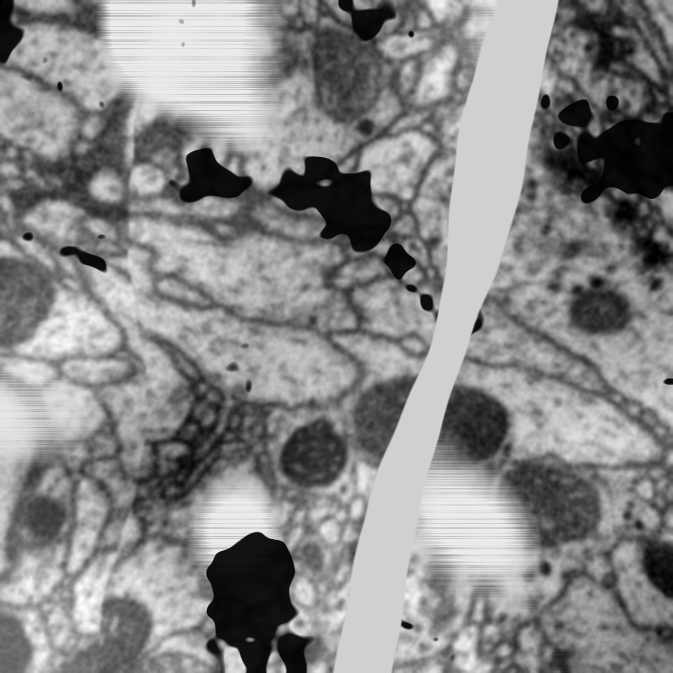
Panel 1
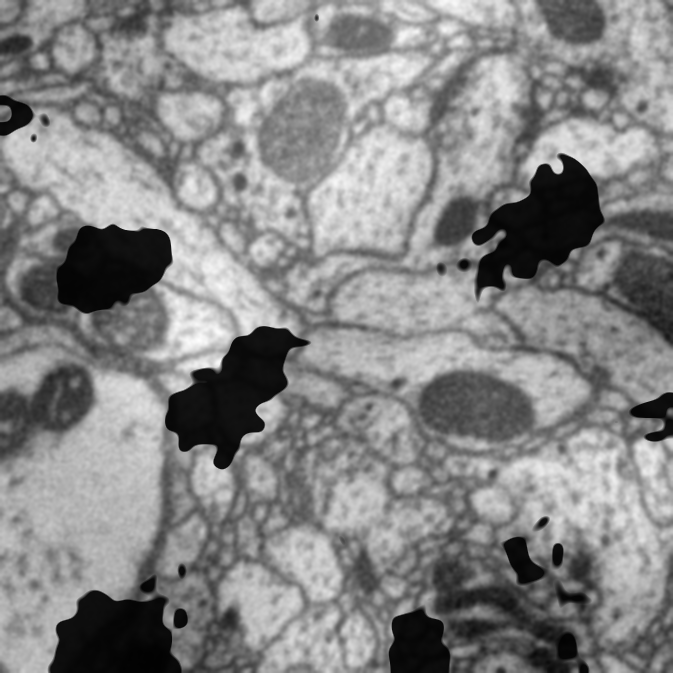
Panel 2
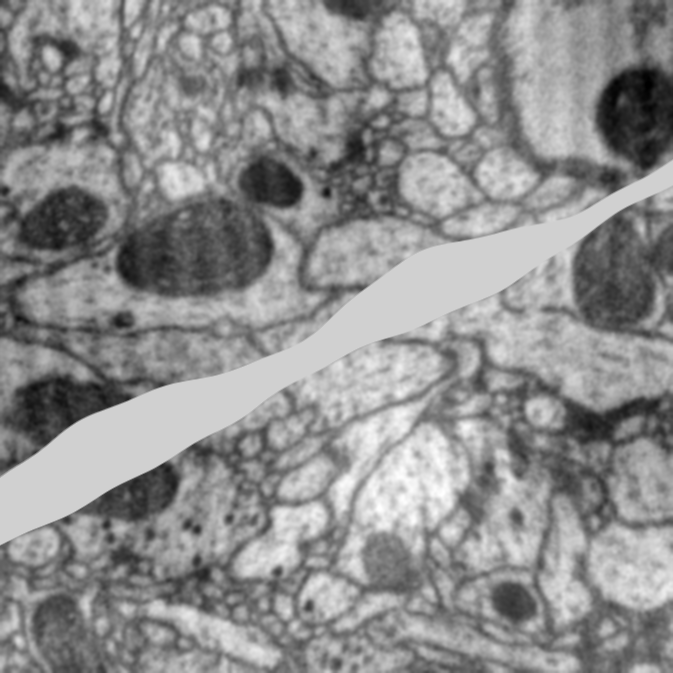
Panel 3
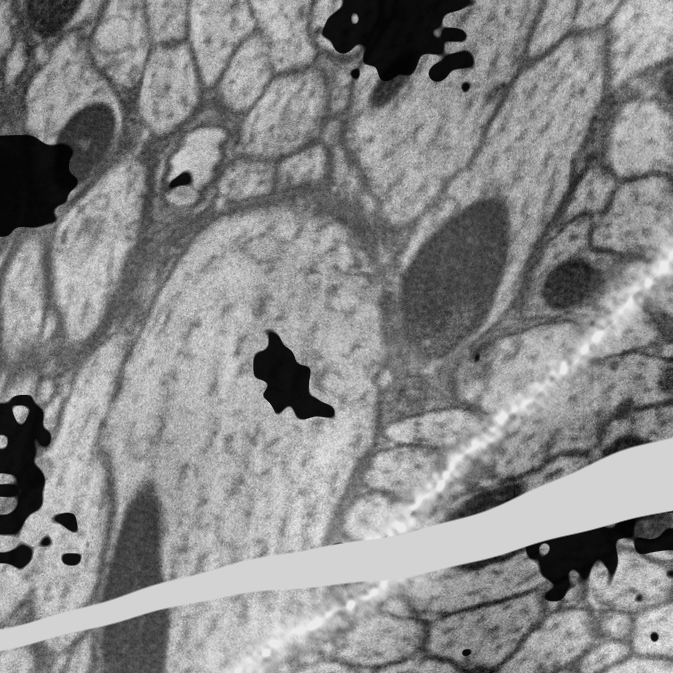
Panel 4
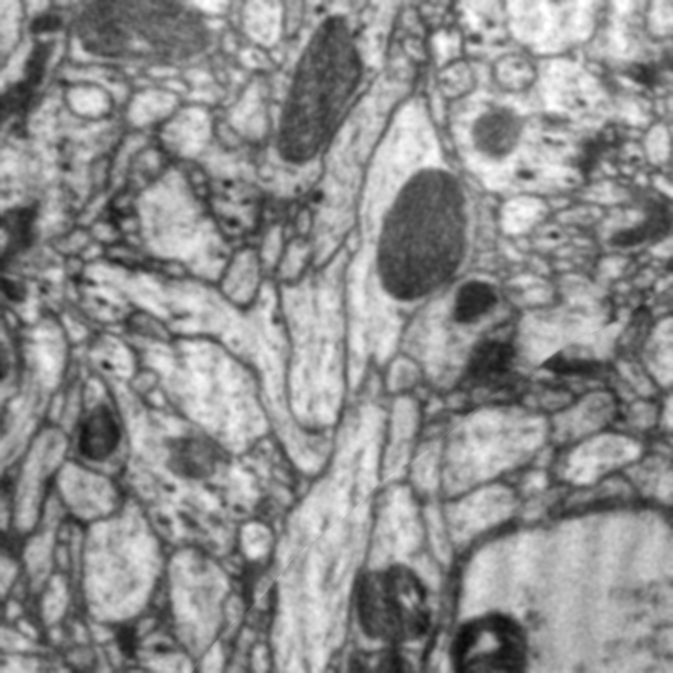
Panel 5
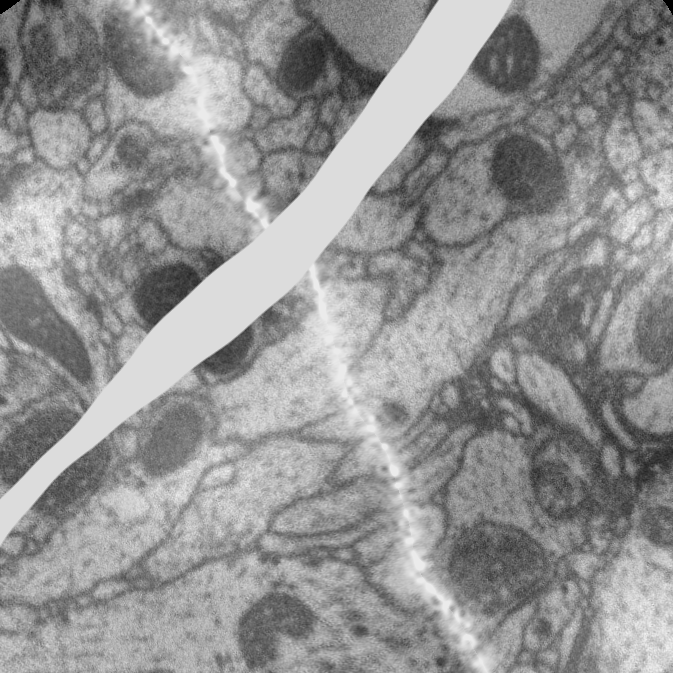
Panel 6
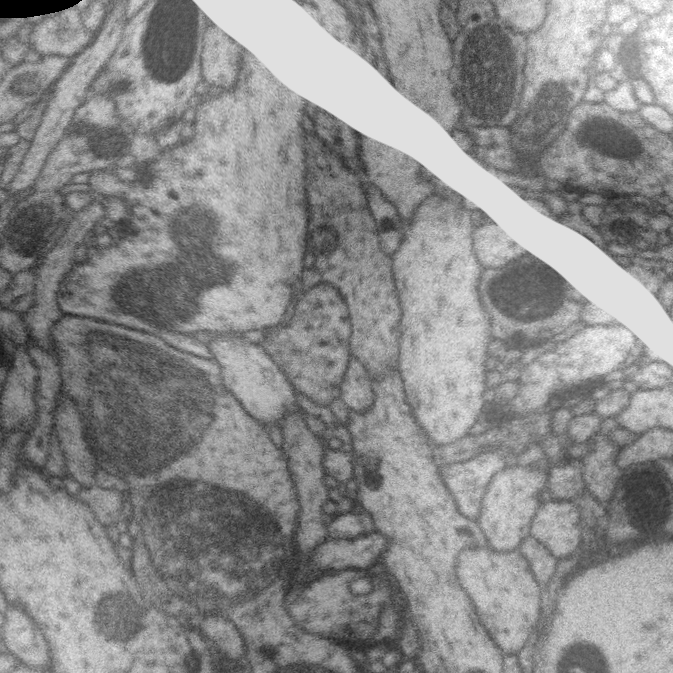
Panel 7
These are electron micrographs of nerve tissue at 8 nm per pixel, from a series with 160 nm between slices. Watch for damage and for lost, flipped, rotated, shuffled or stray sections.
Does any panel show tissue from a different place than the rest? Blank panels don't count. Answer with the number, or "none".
4

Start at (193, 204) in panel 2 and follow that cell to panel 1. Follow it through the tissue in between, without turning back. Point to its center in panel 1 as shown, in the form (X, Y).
(143, 180)

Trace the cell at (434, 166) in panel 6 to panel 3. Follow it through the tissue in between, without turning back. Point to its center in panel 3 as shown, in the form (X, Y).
(479, 222)

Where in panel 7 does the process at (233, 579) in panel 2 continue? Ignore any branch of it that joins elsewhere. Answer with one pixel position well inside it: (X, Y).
(670, 407)

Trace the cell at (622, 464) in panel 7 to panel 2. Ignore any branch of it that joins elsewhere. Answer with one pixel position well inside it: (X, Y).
(213, 478)

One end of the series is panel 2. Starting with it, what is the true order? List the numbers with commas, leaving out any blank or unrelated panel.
2, 5, 3, 1, 6, 7

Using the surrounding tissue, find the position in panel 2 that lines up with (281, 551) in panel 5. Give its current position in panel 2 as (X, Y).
(191, 215)

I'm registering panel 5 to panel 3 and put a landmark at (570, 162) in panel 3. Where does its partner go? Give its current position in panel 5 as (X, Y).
(469, 593)

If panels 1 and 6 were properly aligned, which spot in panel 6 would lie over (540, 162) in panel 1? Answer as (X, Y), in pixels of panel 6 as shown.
(363, 659)

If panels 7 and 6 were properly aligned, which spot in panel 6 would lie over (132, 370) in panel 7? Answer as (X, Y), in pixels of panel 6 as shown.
(482, 597)

